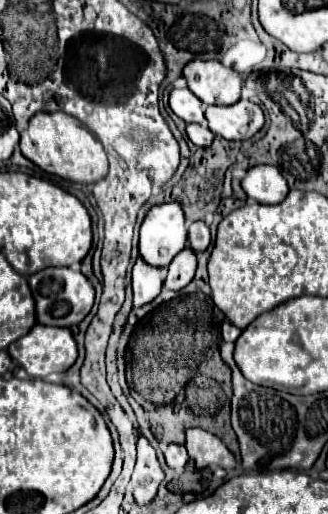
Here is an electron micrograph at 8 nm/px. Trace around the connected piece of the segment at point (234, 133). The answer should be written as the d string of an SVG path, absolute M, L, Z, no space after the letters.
M239 100L231 106L207 106L205 118L209 130L225 140L247 140L257 134L265 122L263 110L249 100Z

